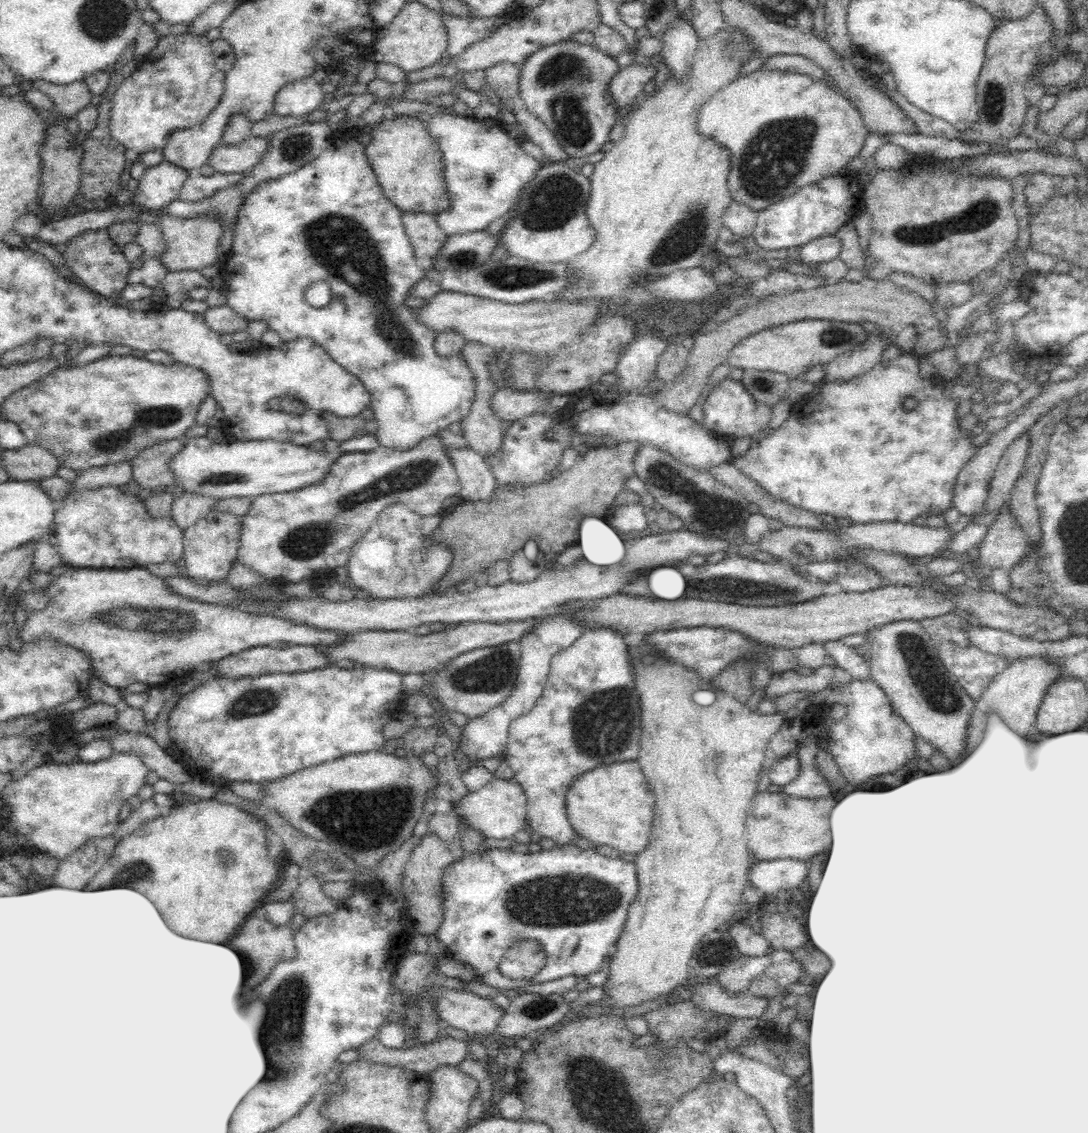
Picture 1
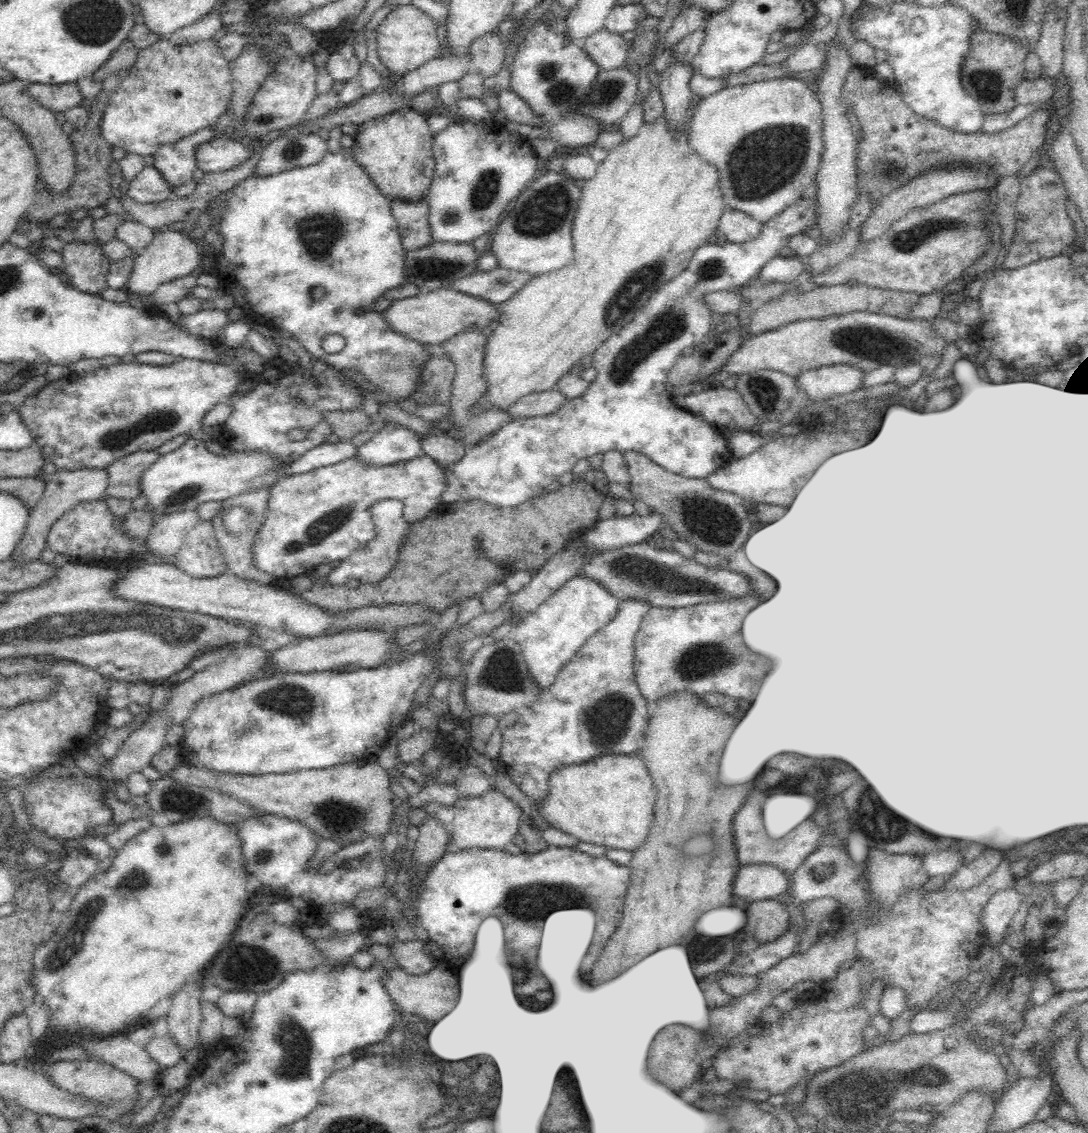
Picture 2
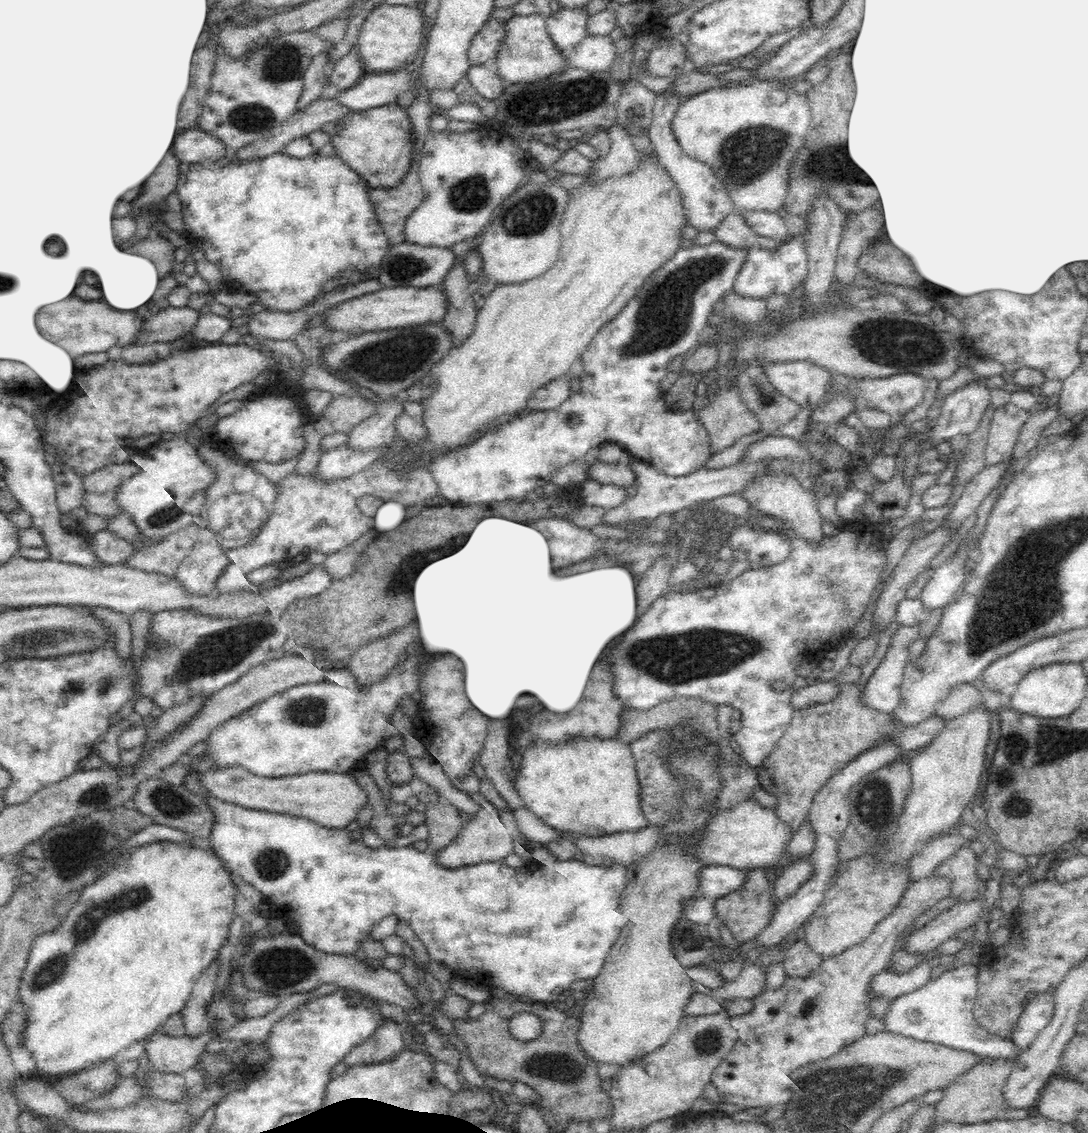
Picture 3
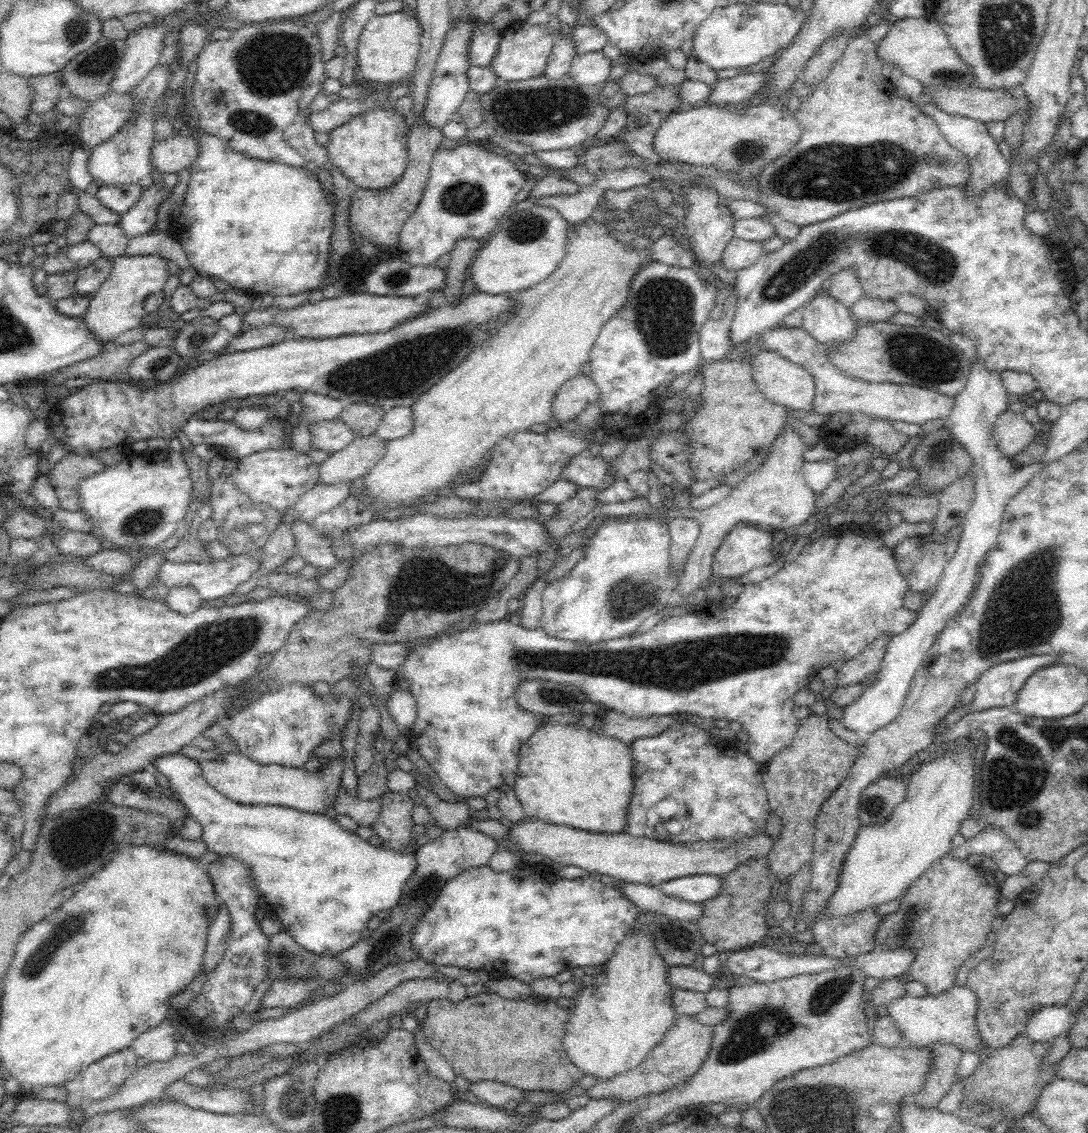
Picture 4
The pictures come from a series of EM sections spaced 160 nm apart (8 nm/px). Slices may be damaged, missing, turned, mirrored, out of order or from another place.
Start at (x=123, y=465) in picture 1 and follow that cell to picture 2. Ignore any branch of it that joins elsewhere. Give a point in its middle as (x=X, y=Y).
(x=64, y=490)

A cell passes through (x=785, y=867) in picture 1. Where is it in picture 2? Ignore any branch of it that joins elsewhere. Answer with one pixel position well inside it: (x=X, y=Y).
(x=753, y=883)

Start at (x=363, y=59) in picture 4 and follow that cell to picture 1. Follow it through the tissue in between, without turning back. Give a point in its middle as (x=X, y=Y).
(x=417, y=39)

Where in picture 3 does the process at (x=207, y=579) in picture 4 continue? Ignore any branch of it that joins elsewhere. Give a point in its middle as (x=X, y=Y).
(x=309, y=515)

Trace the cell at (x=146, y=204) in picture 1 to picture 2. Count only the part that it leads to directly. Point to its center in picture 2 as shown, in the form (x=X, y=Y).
(x=149, y=188)

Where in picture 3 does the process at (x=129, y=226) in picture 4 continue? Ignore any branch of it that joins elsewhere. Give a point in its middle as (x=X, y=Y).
(x=162, y=172)

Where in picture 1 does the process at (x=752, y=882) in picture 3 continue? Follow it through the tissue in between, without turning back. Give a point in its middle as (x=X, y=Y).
(x=784, y=933)

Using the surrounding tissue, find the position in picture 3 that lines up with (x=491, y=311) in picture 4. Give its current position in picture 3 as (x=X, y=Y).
(x=485, y=305)

